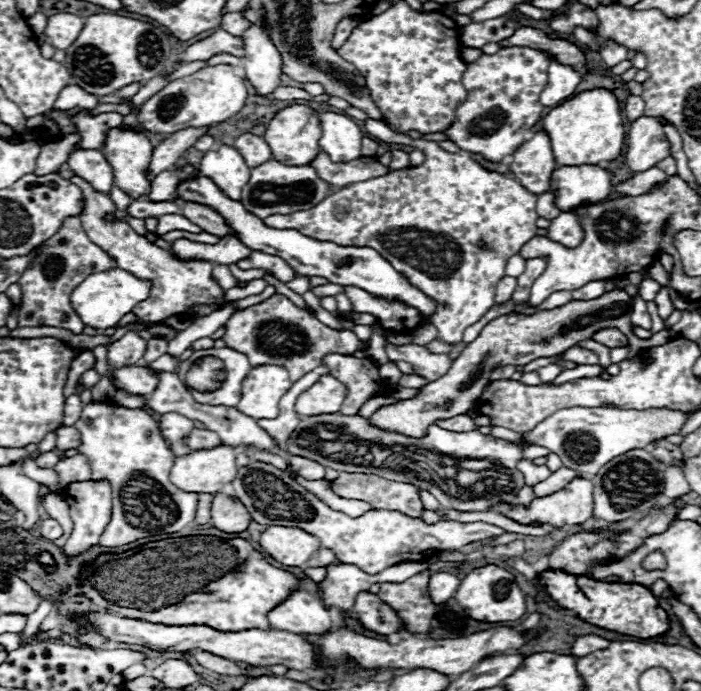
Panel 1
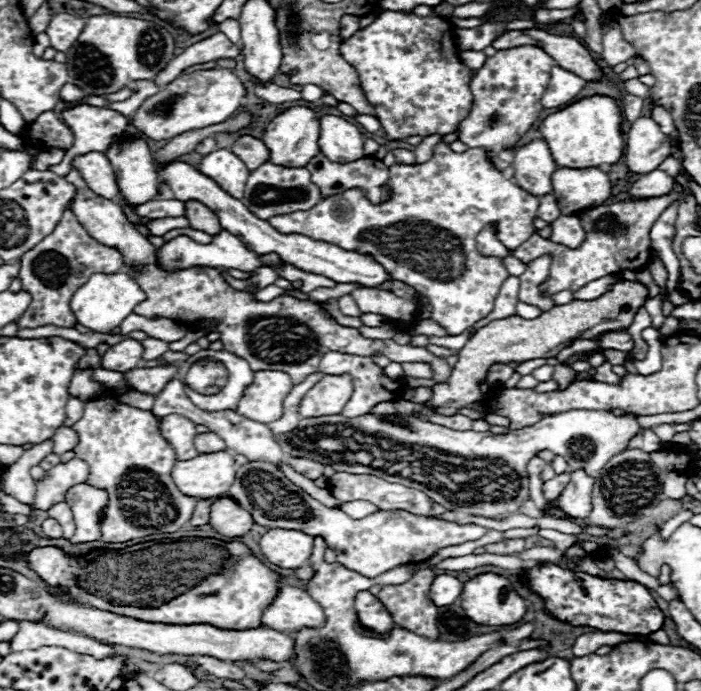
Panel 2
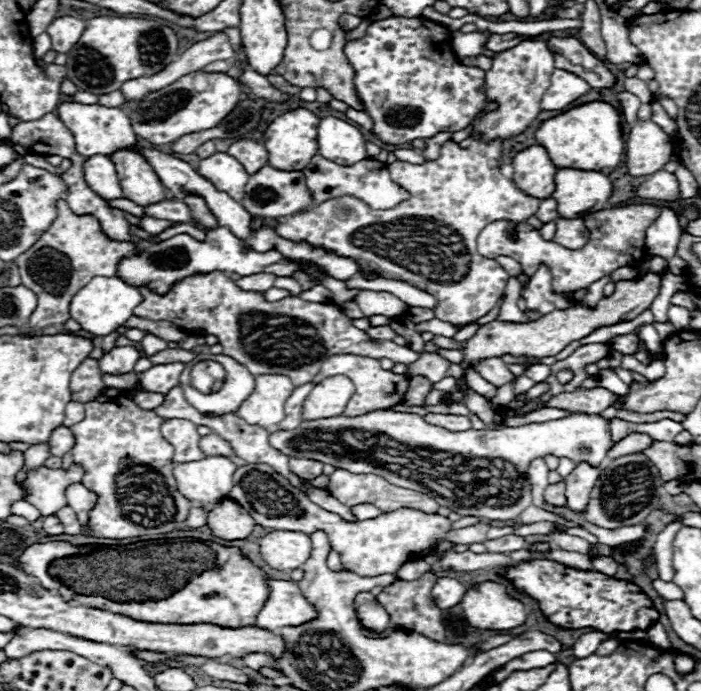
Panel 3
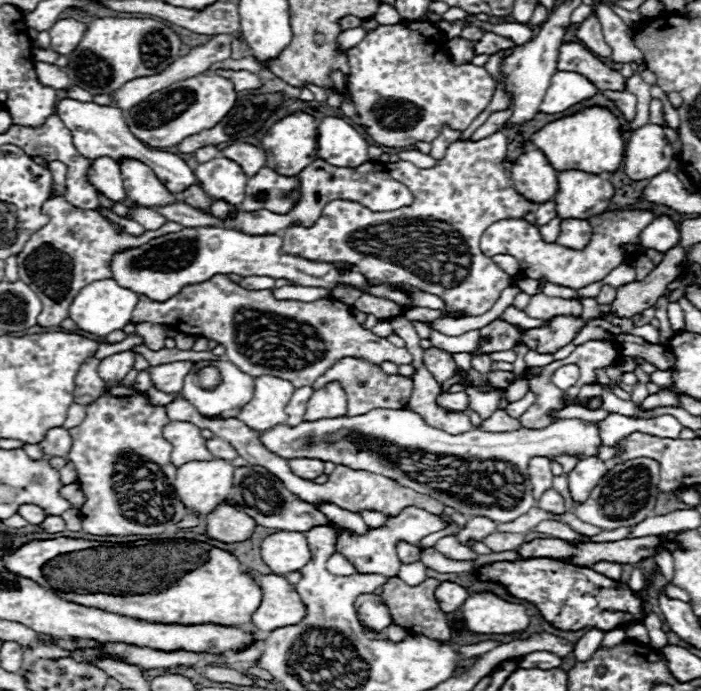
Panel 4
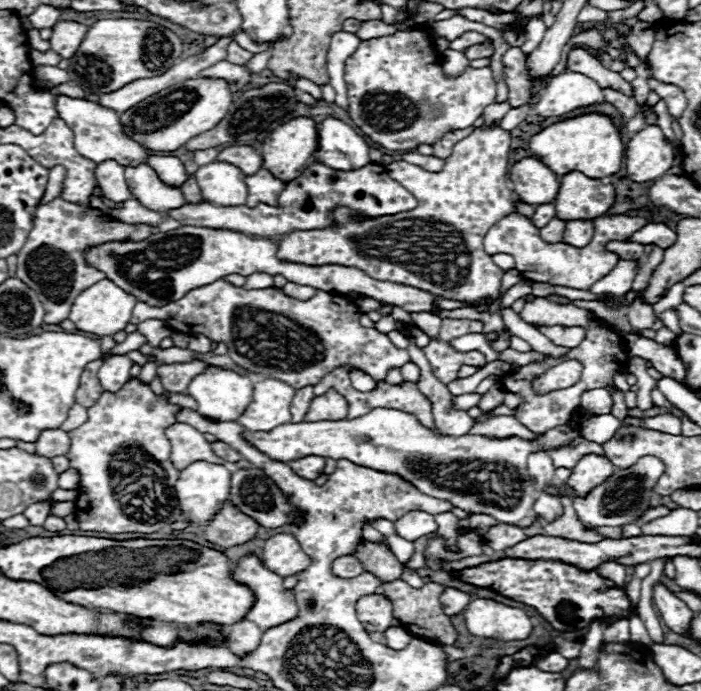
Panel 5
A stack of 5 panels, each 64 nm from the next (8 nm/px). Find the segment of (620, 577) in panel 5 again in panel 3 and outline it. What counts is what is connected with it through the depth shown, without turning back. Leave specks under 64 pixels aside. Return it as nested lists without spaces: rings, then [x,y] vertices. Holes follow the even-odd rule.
[[[598,556],[592,560],[594,570],[606,574],[606,576],[614,576],[618,570],[618,564],[610,557]]]

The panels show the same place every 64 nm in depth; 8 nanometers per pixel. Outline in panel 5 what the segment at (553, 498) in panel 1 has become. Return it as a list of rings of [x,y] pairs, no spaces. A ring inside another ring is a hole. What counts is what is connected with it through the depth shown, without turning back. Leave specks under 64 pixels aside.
[[[586,454],[574,468],[568,478],[568,486],[574,488],[574,492],[584,498],[592,488],[596,488],[604,478],[608,478],[614,472],[614,464],[608,458],[602,458],[598,454]]]

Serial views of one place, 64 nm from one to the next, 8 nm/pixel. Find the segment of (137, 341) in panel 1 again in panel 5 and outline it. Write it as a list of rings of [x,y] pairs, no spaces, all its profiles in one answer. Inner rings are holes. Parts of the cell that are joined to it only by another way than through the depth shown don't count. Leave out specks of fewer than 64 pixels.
[[[126,354],[124,356],[110,356],[108,360],[104,360],[104,364],[98,370],[98,378],[100,378],[102,388],[106,392],[118,392],[122,388],[122,384],[128,382],[132,366],[134,366],[134,362]]]

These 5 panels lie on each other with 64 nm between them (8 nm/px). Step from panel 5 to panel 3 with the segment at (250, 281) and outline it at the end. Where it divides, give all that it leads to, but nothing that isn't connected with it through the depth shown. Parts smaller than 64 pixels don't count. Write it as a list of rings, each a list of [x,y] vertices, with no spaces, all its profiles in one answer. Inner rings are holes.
[[[252,274],[236,280],[236,286],[242,290],[254,290],[254,292],[264,292],[274,286],[276,276],[274,274]]]

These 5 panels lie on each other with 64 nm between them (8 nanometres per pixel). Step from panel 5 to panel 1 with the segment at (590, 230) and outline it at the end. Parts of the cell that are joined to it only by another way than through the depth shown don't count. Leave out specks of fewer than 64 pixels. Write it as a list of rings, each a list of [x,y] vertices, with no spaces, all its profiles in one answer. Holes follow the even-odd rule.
[[[560,212],[560,216],[556,216],[548,226],[548,238],[566,248],[576,248],[584,234],[578,218],[572,212]]]

